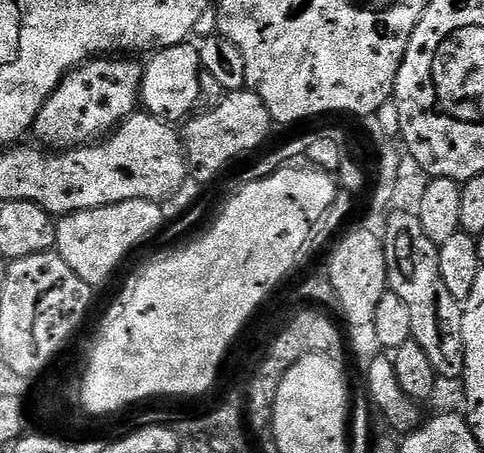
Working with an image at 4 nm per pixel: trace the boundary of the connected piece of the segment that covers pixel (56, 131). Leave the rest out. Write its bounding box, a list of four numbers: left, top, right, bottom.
[31,56,144,152]

